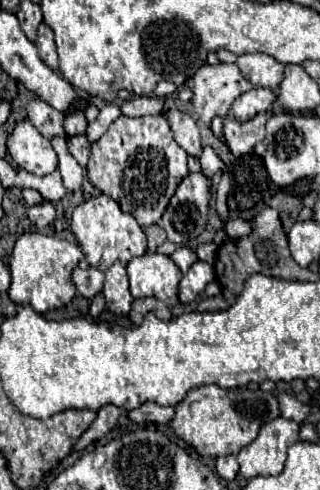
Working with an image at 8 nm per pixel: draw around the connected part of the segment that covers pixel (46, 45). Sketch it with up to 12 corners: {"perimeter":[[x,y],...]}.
{"perimeter":[[42,23],[36,47],[42,61],[58,69],[54,31]]}

